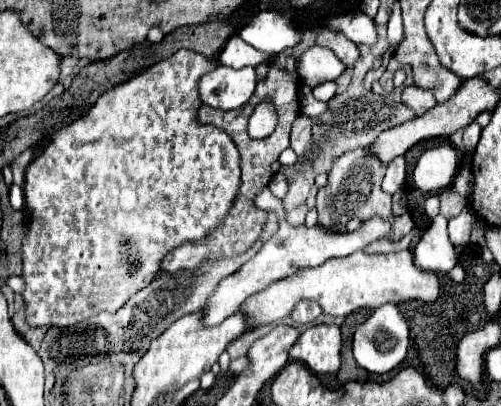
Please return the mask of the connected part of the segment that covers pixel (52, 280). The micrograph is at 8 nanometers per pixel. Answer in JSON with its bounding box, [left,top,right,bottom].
[21,49,241,327]

